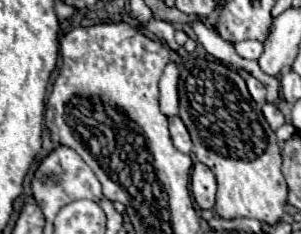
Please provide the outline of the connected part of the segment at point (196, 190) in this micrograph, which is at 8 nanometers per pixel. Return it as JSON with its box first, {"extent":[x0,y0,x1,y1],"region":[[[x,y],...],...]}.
{"extent":[192,162,216,210],"region":[[[196,162],[192,166],[192,196],[196,200],[196,204],[200,208],[212,210],[214,208],[214,198],[216,198],[216,178],[210,172],[208,166],[204,166],[202,162]]]}

